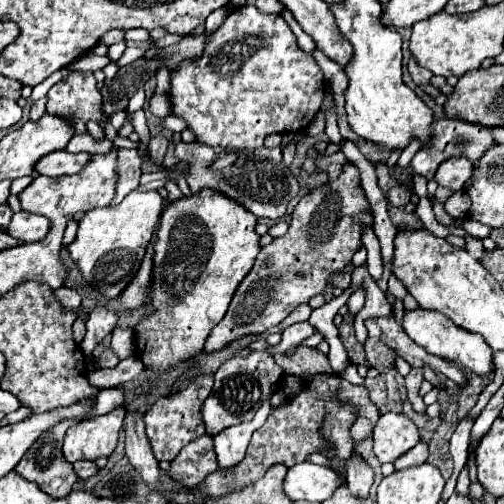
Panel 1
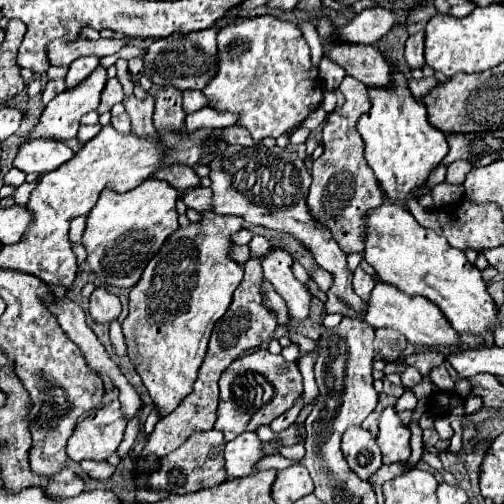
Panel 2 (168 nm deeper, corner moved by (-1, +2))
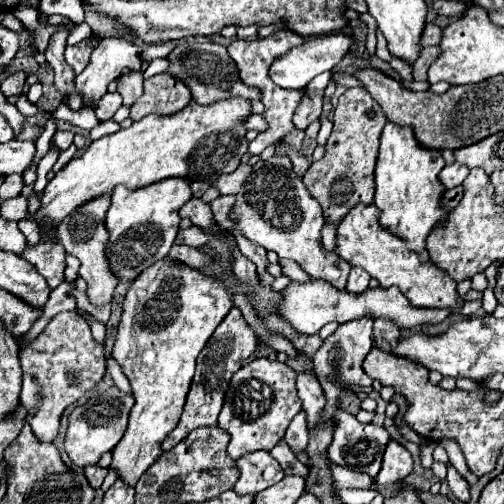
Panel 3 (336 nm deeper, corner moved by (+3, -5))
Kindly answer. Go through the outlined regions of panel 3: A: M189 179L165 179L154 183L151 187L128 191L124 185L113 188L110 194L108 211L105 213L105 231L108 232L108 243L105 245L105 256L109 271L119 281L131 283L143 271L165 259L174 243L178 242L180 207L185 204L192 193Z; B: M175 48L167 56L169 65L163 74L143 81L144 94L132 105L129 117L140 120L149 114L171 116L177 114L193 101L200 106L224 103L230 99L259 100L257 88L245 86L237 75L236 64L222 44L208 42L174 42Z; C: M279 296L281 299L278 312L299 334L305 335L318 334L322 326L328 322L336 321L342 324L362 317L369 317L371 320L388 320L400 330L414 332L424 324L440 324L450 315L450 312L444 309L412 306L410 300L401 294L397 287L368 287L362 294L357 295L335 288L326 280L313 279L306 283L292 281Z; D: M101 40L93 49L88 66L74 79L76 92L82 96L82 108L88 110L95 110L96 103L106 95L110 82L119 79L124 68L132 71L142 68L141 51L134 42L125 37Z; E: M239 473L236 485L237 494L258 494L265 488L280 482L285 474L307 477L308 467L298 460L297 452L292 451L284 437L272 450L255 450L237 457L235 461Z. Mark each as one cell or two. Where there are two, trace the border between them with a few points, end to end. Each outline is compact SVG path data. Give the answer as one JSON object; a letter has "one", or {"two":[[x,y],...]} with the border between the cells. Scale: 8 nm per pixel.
{"A":"one","B":{"two":[[164,74],[179,79],[187,88],[192,100]]},"C":"one","D":"one","E":{"two":[[270,451],[269,454],[285,473]]}}

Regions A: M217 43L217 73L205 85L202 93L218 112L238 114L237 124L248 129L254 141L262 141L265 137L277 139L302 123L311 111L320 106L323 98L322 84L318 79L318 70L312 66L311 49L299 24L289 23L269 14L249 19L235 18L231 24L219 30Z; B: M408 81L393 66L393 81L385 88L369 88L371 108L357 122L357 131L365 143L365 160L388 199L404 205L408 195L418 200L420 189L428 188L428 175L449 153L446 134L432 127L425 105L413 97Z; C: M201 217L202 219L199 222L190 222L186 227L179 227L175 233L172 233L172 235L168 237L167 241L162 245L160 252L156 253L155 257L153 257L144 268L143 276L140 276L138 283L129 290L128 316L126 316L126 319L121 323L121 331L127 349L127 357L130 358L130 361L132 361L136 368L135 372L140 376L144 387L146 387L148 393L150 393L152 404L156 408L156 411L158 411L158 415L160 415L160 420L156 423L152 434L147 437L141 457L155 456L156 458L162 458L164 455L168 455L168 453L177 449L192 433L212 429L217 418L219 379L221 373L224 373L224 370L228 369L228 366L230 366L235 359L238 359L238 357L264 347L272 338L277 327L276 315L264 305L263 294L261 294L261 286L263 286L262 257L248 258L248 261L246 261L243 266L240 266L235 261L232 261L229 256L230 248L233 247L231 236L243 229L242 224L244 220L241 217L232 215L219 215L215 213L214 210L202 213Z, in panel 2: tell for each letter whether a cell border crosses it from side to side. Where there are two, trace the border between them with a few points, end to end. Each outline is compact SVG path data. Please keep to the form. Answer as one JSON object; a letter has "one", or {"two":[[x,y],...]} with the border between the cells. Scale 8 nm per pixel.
{"A":"one","B":"one","C":{"two":[[243,266],[242,278],[227,309],[213,325],[192,389],[176,408],[160,419]]}}

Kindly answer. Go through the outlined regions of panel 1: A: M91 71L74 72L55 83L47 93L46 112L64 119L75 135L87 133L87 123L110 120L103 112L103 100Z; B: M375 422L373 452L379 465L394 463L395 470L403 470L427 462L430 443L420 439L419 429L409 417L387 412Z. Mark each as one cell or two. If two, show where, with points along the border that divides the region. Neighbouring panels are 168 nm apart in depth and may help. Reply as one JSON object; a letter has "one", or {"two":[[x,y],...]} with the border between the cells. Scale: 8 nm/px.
{"A":"one","B":{"two":[[420,439],[414,447],[401,454],[394,462]]}}

